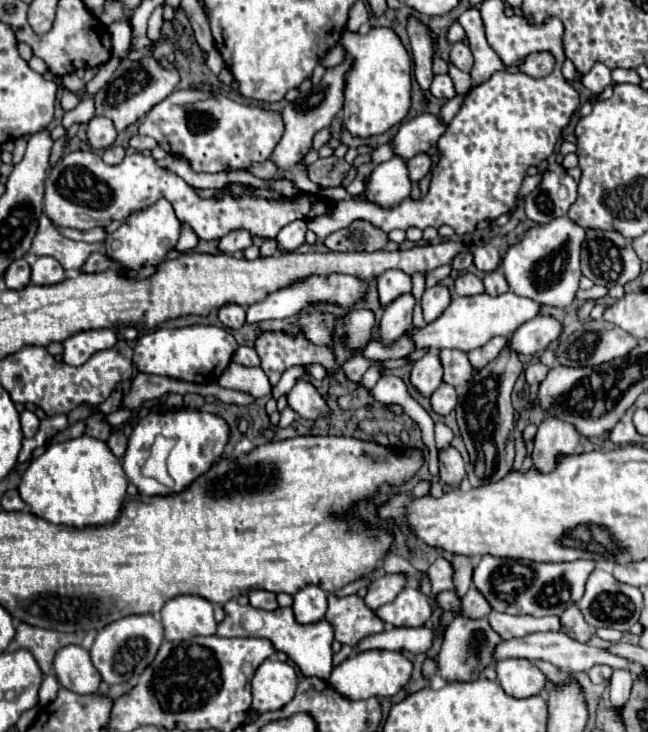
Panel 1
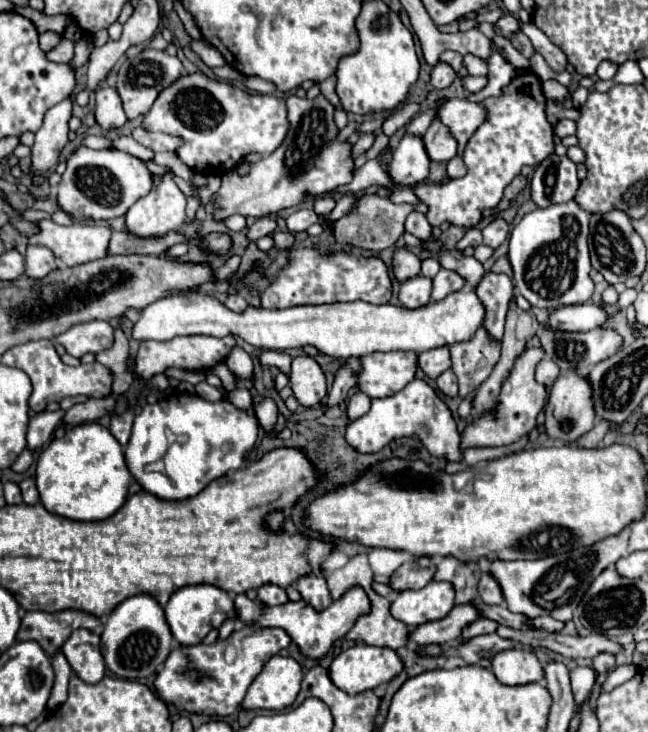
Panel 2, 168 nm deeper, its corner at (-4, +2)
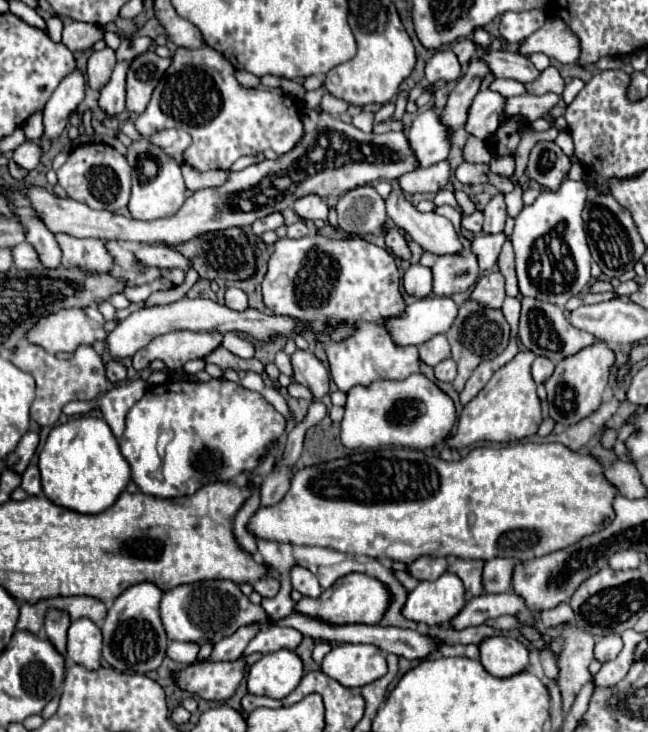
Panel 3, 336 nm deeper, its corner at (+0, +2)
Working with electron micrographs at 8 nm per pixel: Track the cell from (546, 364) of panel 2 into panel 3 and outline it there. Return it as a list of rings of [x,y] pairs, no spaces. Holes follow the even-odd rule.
[[[536,357],[536,361],[532,363],[532,377],[536,383],[546,383],[546,379],[552,375],[552,371],[554,371],[554,363],[550,359]]]

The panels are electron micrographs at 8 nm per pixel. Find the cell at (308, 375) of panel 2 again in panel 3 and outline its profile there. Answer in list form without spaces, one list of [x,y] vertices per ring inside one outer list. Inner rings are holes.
[[[296,351],[292,355],[294,381],[308,387],[314,399],[322,399],[330,389],[330,373],[310,351]]]

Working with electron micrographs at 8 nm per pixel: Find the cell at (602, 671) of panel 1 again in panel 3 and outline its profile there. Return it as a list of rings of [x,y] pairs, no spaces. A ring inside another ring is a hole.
[[[608,635],[608,637],[602,637],[596,643],[596,647],[594,647],[594,659],[600,661],[600,663],[606,663],[606,661],[616,659],[620,651],[622,651],[622,639],[616,637],[616,635]]]

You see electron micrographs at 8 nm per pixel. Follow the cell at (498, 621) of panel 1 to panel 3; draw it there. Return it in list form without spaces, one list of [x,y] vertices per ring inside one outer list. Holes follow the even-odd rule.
[[[560,603],[560,607],[554,607],[552,611],[540,613],[542,625],[544,625],[544,627],[550,627],[550,629],[560,627],[560,625],[564,625],[564,623],[570,623],[572,619],[574,619],[574,613],[572,613],[570,605],[566,605],[566,603]]]

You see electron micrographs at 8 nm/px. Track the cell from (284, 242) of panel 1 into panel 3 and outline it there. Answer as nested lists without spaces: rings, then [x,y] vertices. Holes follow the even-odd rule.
[[[308,195],[308,197],[302,197],[302,199],[298,199],[294,205],[292,205],[292,209],[294,209],[294,213],[300,217],[300,219],[310,219],[310,221],[314,221],[314,219],[324,219],[326,221],[326,217],[328,217],[328,205],[322,201],[322,197],[318,197],[318,195]]]

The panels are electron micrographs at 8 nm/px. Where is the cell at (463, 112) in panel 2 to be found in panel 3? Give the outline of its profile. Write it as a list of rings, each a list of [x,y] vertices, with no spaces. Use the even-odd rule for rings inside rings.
[[[482,89],[478,91],[468,109],[464,129],[478,139],[486,139],[500,125],[502,111],[504,111],[504,97],[490,89]]]

